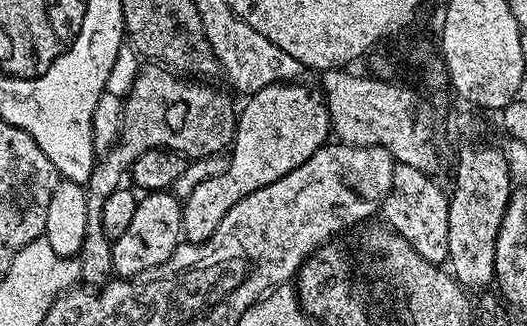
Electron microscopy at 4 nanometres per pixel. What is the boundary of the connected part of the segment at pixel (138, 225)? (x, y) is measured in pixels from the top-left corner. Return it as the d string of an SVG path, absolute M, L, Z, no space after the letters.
M151 190L143 193L124 236L113 239L113 273L120 278L131 278L164 264L183 241L181 212L182 202L176 193L170 190Z

